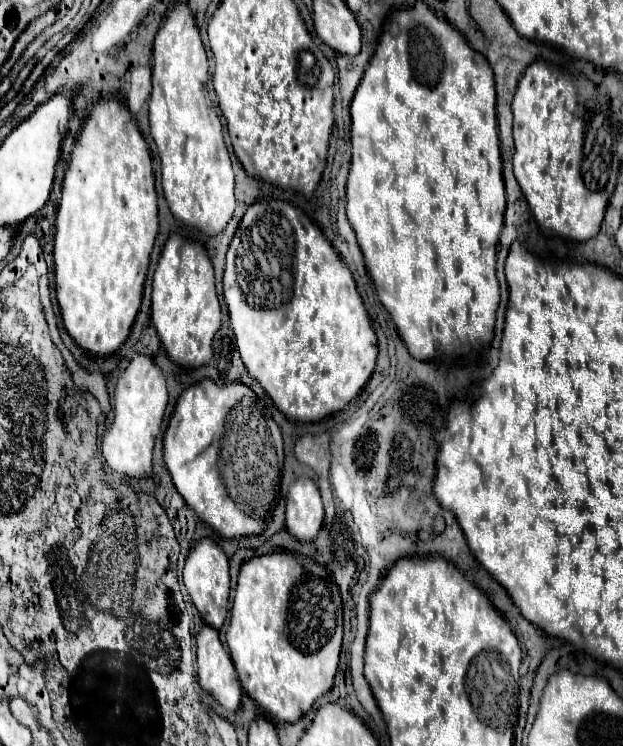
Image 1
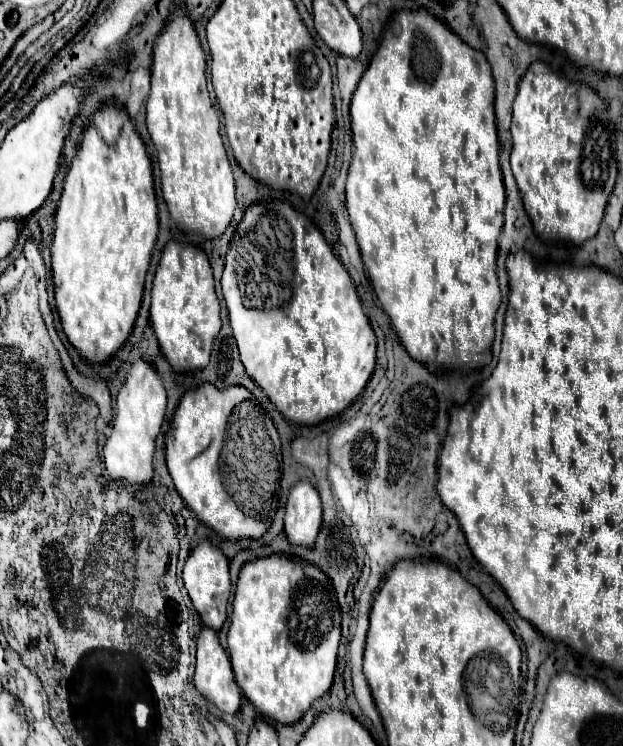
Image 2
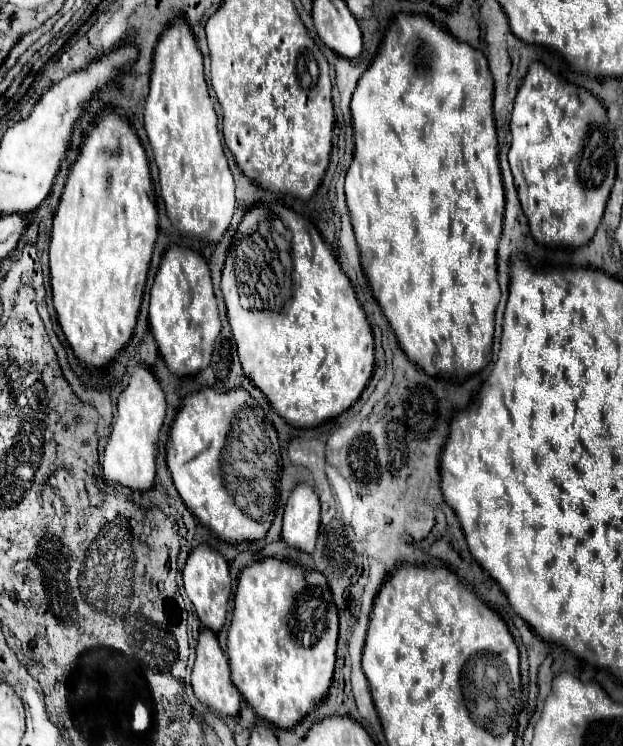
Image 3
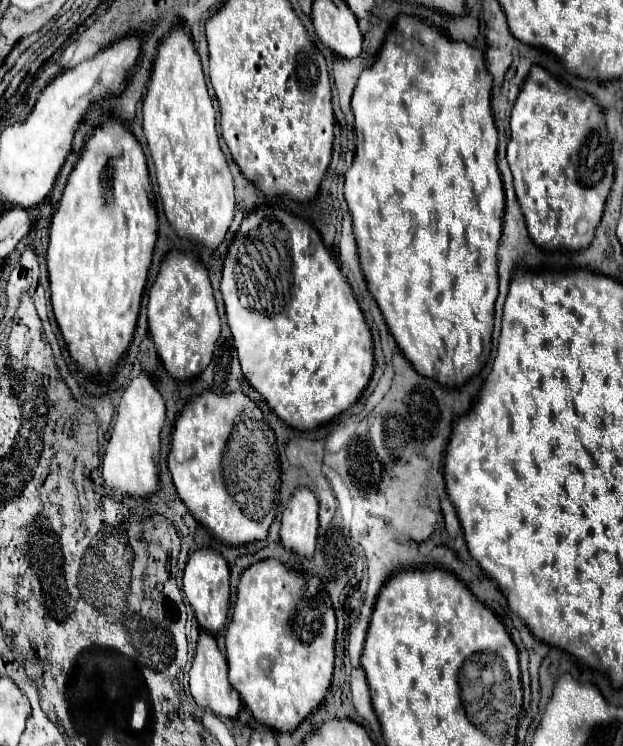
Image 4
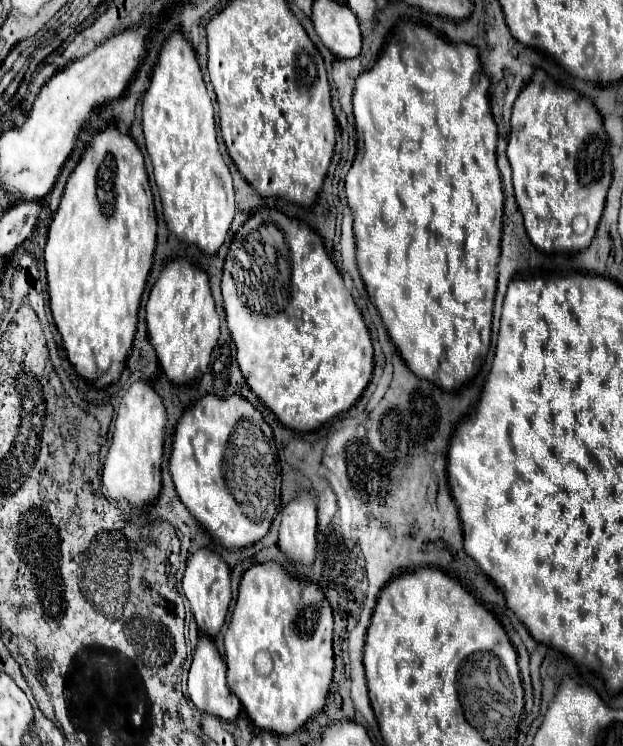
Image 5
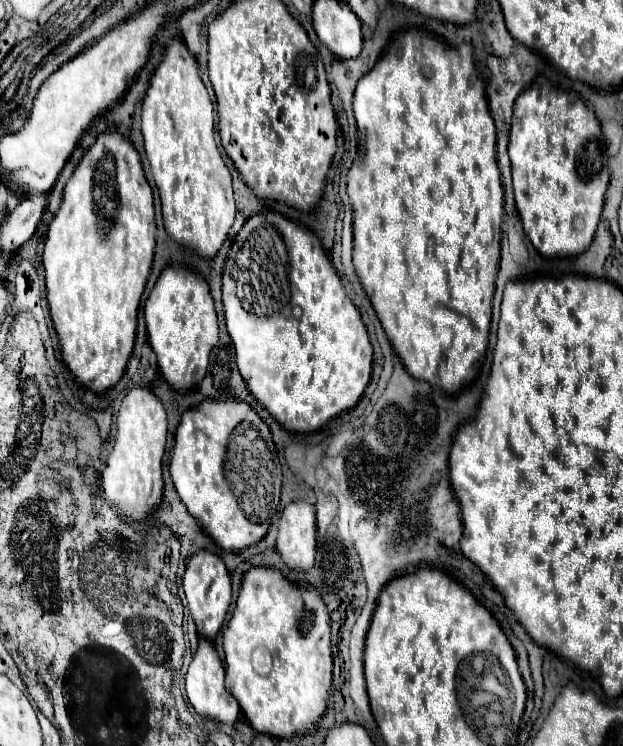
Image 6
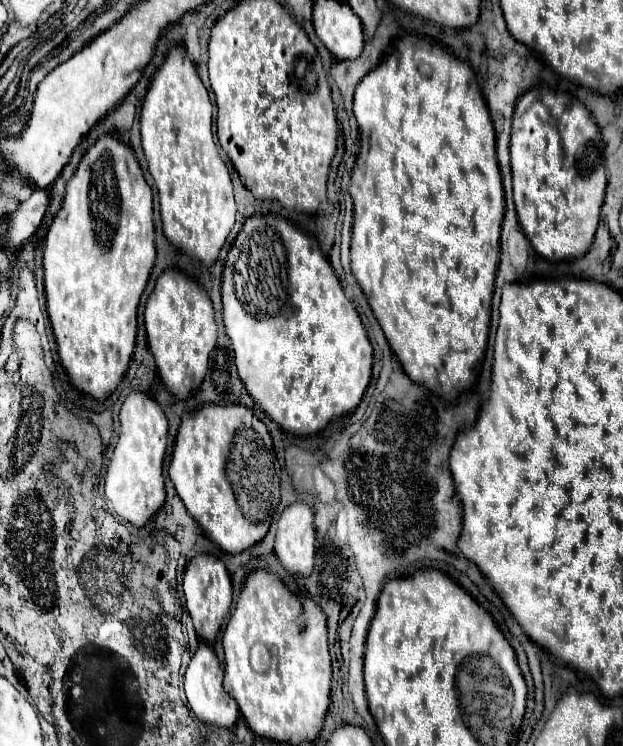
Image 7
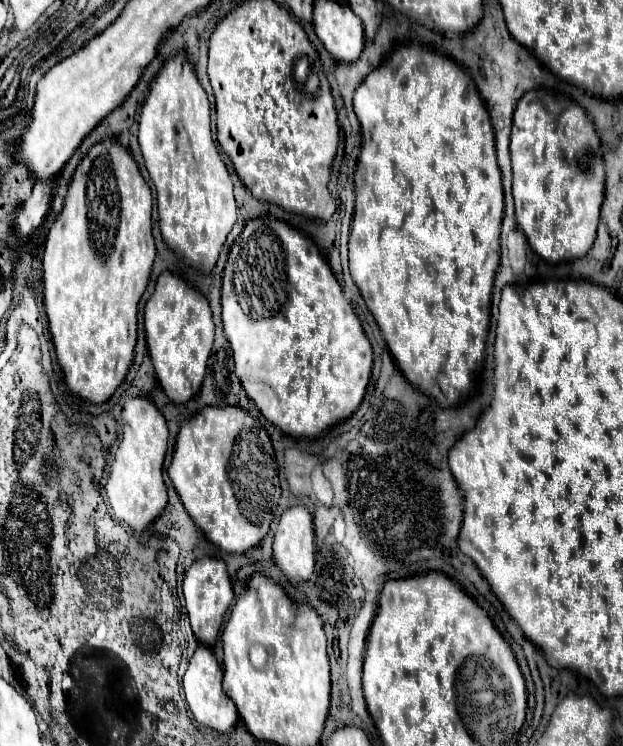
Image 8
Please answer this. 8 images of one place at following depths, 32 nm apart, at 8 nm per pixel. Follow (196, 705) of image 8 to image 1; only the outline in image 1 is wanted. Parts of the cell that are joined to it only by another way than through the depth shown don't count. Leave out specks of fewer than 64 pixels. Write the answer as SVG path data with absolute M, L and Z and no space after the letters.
M202 626L196 636L198 648L198 672L196 682L198 686L208 692L222 708L234 712L240 706L242 688L238 684L238 676L234 672L234 664L230 654L220 644L218 632L210 626Z

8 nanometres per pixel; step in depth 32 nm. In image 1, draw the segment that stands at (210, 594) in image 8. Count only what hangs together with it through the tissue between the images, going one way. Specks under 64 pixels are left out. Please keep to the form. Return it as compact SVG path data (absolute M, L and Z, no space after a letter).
M210 538L200 540L188 554L186 566L184 566L184 586L200 612L202 620L212 626L220 628L228 616L228 592L230 592L230 574L228 574L228 556L222 552L218 544L214 544Z

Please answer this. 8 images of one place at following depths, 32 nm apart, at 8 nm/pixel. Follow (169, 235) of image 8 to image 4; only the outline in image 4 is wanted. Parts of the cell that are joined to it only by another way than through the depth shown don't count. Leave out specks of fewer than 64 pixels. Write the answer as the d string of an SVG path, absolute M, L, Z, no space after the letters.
M174 28L162 40L152 68L150 86L144 96L142 110L144 110L144 134L156 166L156 178L158 178L166 220L170 222L170 226L180 238L190 238L194 242L200 242L208 250L216 250L224 242L224 236L234 218L234 210L236 210L234 182L226 158L218 144L216 112L212 106L212 98L208 96L206 90L200 56L194 48L192 38L184 32L184 28Z

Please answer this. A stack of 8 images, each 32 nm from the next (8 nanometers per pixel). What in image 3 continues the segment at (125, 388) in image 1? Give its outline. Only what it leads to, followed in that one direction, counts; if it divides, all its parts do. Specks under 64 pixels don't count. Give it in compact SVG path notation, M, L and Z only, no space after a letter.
M140 366L130 378L130 384L118 398L116 422L112 426L112 434L104 448L102 472L106 484L122 486L132 492L148 492L154 488L156 478L156 454L158 454L158 434L166 416L166 400L164 392L156 380L156 376Z

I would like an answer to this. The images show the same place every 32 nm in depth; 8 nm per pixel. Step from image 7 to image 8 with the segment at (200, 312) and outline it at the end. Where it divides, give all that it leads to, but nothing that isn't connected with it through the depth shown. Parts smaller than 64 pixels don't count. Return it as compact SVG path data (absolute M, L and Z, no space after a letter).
M164 272L160 274L156 290L144 308L144 320L148 354L152 358L156 378L164 394L174 404L186 404L202 386L206 362L214 344L214 322L208 300L182 278Z

